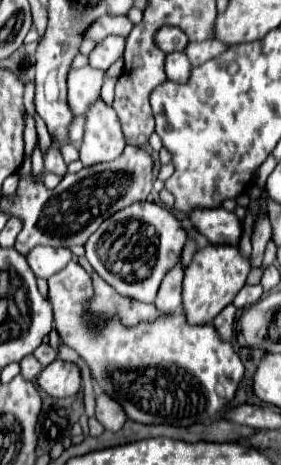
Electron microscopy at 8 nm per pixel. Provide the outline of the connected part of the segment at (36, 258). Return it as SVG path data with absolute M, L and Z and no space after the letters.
M37 246L35 250L31 250L31 254L27 254L27 262L29 262L33 274L43 280L47 280L55 272L63 270L69 260L71 260L71 250L55 250L49 246L47 248Z

